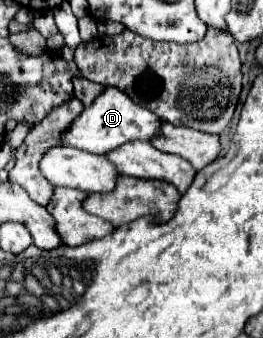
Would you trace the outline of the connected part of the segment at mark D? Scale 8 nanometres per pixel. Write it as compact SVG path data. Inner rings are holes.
M106 87L82 113L68 125L66 131L60 133L60 145L70 145L90 153L104 153L112 151L114 147L134 141L134 139L152 139L158 135L158 117L152 115L148 109L138 107L124 91L116 87Z

